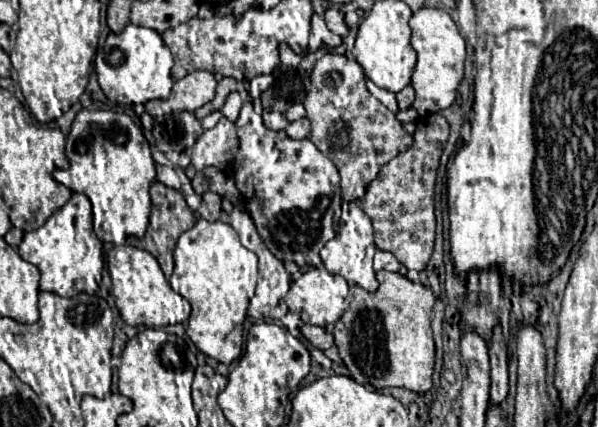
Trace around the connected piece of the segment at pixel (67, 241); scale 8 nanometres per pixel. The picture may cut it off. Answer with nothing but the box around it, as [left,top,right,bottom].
[19,193,103,297]

